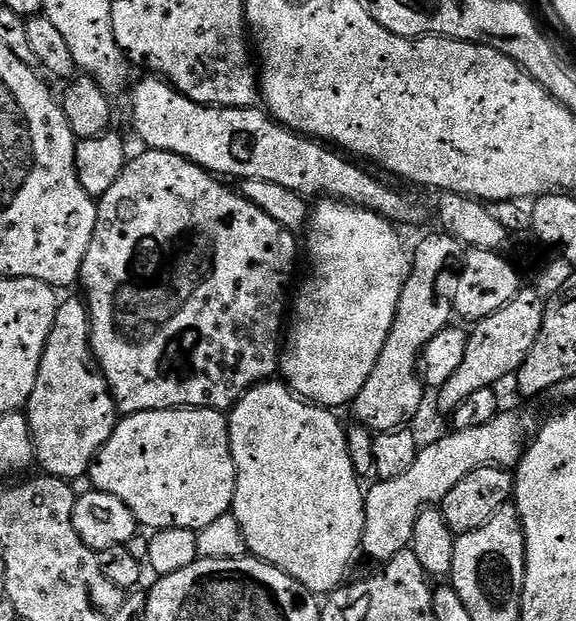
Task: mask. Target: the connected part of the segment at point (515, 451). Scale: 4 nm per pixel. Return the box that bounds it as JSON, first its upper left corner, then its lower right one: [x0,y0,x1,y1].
[362,411,528,563]

